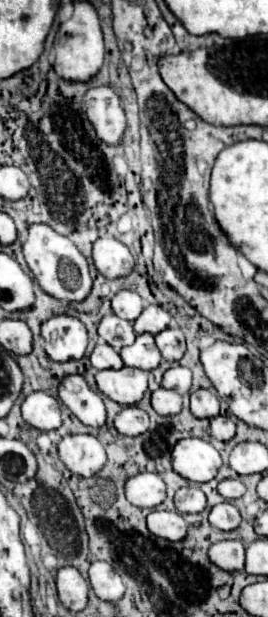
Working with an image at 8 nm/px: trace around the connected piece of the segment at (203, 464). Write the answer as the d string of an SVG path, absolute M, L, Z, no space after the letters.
M182 439L172 449L172 467L194 483L212 481L222 465L216 447L204 439Z

